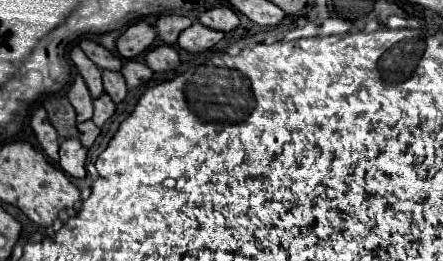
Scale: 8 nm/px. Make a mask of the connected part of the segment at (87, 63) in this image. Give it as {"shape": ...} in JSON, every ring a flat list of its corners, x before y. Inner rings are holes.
{"shape":[[74,47,74,49,70,51,70,59,72,59,72,63,76,65,78,73,84,77,84,81,86,81,86,85,88,85,92,97,98,97,98,95,102,93,100,69,84,55,84,51,82,51,80,47]]}

